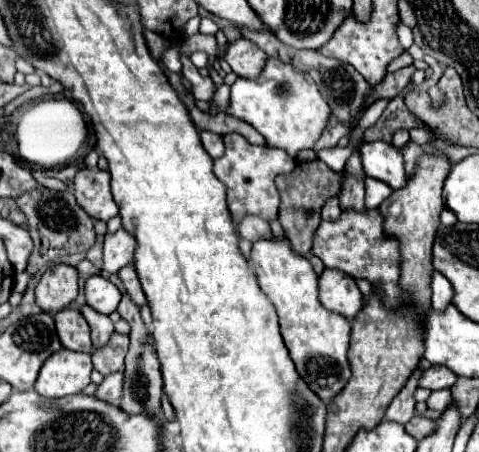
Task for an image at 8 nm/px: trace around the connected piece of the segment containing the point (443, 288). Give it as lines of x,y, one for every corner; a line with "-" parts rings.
435,273
431,289
433,289
433,309
445,311
447,305
451,305
451,297
455,295
455,291
451,289
451,283
441,273

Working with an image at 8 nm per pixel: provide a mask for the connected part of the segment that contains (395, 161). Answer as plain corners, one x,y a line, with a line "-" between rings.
383,141
361,143
359,147
363,159
363,171
367,177
385,181
391,189
401,189
407,181
403,169
403,155
397,147

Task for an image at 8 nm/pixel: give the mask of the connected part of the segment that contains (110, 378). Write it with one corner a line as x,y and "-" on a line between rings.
121,369
121,371
115,371
115,373
111,373
111,375
107,375
107,377
103,379
103,383
99,385
95,397
103,399
103,401
119,403
121,393
123,393
123,369

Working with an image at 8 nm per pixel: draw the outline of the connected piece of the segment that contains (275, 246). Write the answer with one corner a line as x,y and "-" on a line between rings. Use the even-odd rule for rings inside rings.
275,237
273,241
257,241
251,251
251,267
259,279
261,291
275,305
281,325
283,341
289,349
289,355
297,367
301,379
309,389
329,401
339,395
347,381
351,379
347,347
349,347
349,329
351,321
343,315
325,309
317,299
317,273
311,263
295,253
285,237

